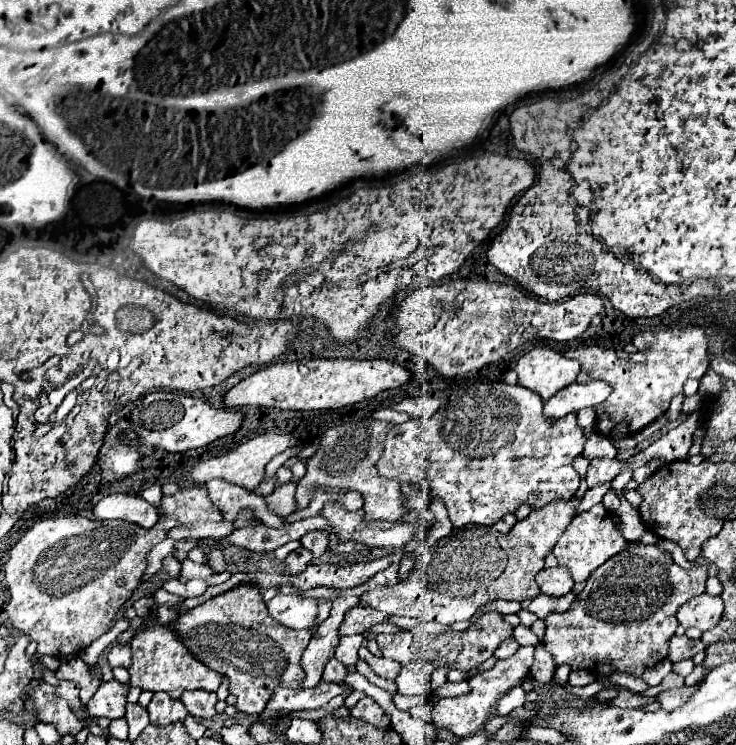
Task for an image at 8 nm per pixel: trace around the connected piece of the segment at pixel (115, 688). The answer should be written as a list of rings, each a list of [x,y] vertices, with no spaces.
[[[117,680],[103,682],[87,704],[89,714],[91,716],[105,716],[109,720],[123,718],[125,704],[127,704],[127,692],[129,692],[129,686],[123,686]]]

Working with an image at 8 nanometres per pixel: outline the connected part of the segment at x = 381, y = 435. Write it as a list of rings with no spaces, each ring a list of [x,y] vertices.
[[[365,418],[359,422],[345,422],[341,426],[329,428],[321,436],[317,452],[305,462],[307,474],[297,484],[295,510],[307,508],[315,490],[343,488],[343,490],[355,490],[363,496],[363,500],[365,500],[363,502],[363,510],[365,510],[363,520],[365,522],[401,520],[409,512],[409,508],[403,504],[401,486],[393,484],[393,480],[385,480],[381,476],[377,476],[377,468],[375,468],[375,464],[383,454],[384,441],[391,428],[393,428],[393,424],[373,420],[373,418]]]

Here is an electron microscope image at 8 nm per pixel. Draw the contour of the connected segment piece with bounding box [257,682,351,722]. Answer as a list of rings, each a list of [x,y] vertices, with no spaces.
[[[319,682],[317,688],[299,688],[299,690],[277,688],[271,694],[265,710],[259,714],[257,720],[265,722],[265,720],[273,720],[295,710],[323,708],[331,698],[345,692],[351,692],[351,688],[345,684],[325,684],[325,682]]]

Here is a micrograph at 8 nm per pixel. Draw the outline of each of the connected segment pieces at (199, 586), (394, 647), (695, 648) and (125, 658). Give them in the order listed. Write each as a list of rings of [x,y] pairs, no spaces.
[[[169,580],[163,584],[163,588],[167,592],[173,592],[181,598],[197,598],[197,596],[203,596],[205,590],[207,590],[207,584],[203,580],[189,580],[189,582],[179,582],[179,580]]]
[[[487,612],[487,614],[481,614],[467,632],[443,632],[437,636],[427,636],[427,634],[419,634],[419,632],[411,634],[411,630],[405,630],[399,634],[379,634],[377,644],[379,644],[379,650],[383,656],[399,662],[401,666],[423,660],[423,662],[431,662],[437,668],[445,666],[449,670],[469,672],[471,668],[477,668],[481,662],[491,658],[493,652],[497,650],[497,646],[503,640],[511,638],[511,632],[513,632],[513,626],[503,622],[501,614]]]
[[[673,636],[673,642],[669,646],[669,660],[675,664],[675,662],[681,662],[685,658],[695,658],[697,652],[703,652],[705,650],[705,644],[701,640],[691,640],[687,636]]]
[[[125,644],[125,646],[113,646],[111,652],[109,652],[109,664],[111,668],[129,668],[131,666],[131,646]]]

